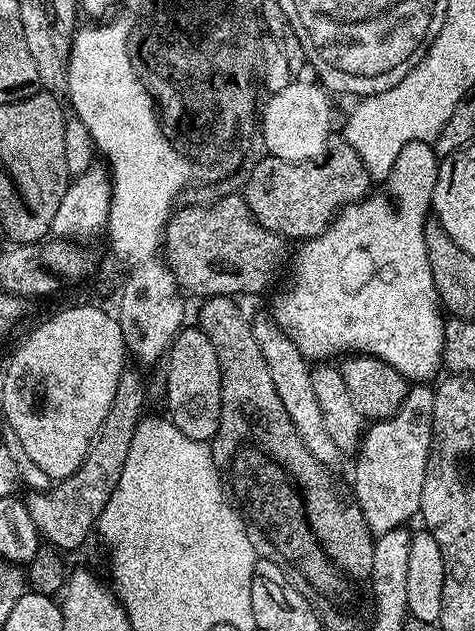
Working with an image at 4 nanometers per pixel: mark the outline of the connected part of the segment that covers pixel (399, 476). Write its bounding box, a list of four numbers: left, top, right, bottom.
[353,385,434,536]

